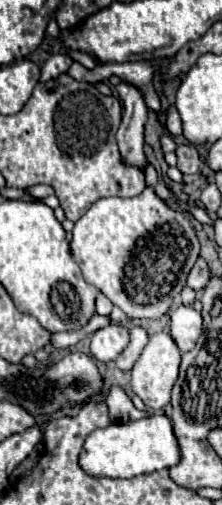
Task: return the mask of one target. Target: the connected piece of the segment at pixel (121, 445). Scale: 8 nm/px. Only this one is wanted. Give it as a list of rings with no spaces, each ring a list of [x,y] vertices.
[[[156,412],[128,424],[110,424],[108,428],[94,430],[84,442],[80,464],[92,476],[108,478],[134,478],[154,470],[170,468],[180,462],[180,448],[174,436],[172,422],[166,414]]]

